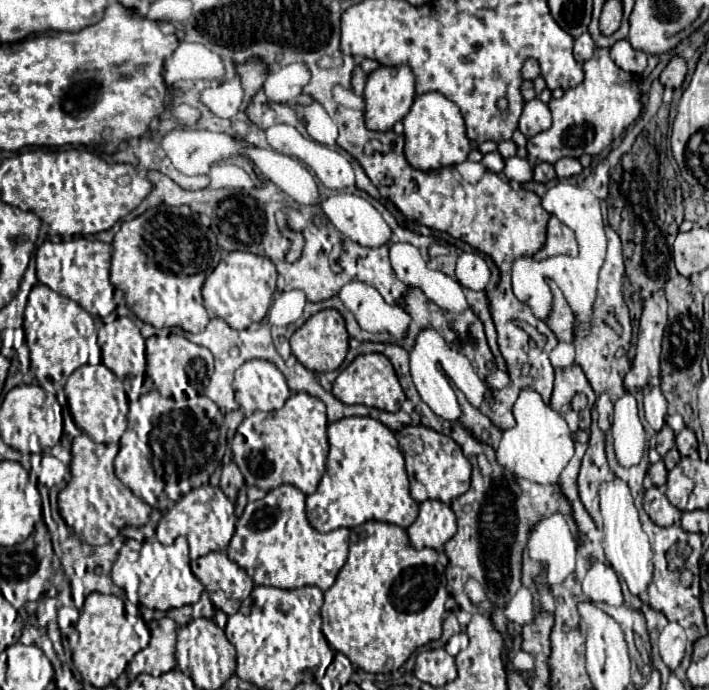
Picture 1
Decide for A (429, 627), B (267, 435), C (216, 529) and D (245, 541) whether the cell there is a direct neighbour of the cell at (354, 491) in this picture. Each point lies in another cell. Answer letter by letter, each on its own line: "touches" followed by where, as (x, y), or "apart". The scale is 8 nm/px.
A: touches (382, 522)
B: touches (325, 460)
C: apart
D: touches (316, 528)

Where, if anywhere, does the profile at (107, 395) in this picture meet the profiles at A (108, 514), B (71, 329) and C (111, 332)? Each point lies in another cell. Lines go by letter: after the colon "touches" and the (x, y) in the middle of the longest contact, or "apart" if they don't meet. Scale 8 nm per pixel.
A: touches (98, 442)
B: touches (81, 366)
C: touches (119, 378)

